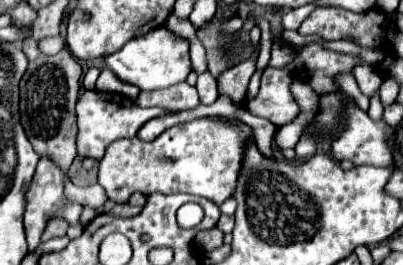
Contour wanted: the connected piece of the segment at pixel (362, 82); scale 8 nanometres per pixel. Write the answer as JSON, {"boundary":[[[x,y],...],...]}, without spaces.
{"boundary":[[[356,65],[356,67],[352,69],[352,75],[354,75],[354,79],[358,81],[358,87],[360,87],[360,91],[362,91],[366,97],[370,97],[374,91],[380,89],[382,77],[380,77],[380,73],[378,73],[376,67],[372,67],[372,65]]]}

